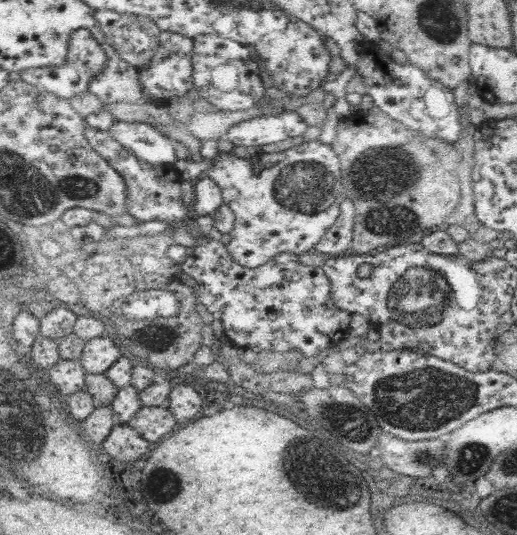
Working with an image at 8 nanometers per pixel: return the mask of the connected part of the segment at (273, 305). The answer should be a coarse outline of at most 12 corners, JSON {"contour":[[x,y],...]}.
{"contour":[[225,240],[176,267],[235,346],[302,352],[348,341],[320,262],[284,253],[236,264]]}

